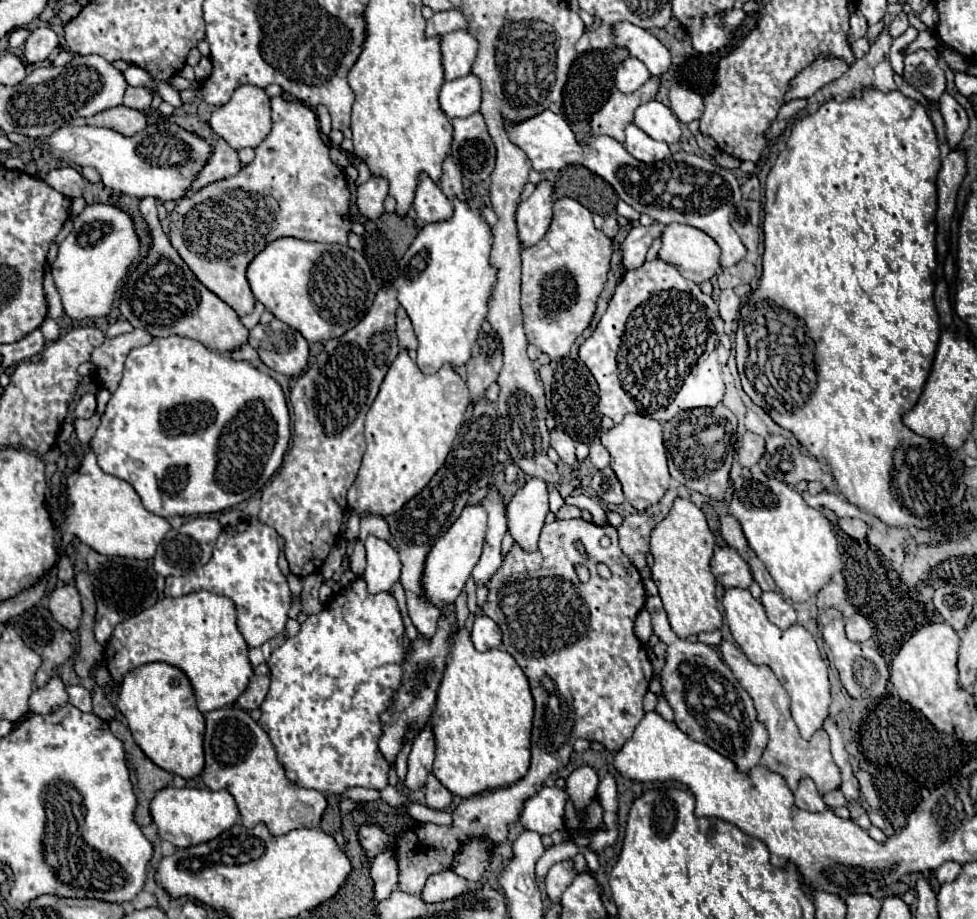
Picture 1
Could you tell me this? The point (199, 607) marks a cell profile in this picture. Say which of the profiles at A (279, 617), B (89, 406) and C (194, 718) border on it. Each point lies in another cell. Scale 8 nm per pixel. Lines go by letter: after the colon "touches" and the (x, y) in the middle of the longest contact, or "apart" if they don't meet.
A: touches (221, 596)
B: apart
C: touches (171, 666)

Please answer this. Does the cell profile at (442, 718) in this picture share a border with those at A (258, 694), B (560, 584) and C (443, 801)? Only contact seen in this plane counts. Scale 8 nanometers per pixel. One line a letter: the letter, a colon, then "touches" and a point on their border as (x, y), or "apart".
A: apart
B: touches (530, 732)
C: touches (442, 784)

